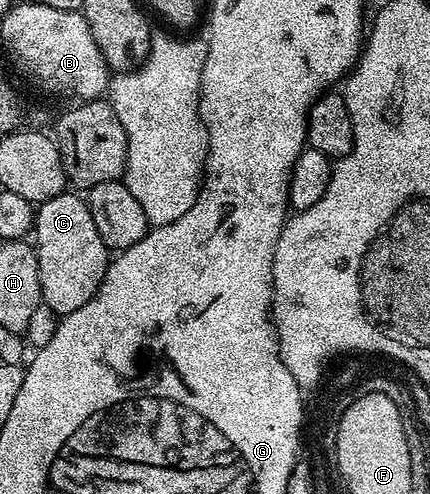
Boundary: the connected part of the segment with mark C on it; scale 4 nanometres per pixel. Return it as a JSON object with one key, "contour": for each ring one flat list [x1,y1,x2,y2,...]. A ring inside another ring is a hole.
{"contour":[[64,191,53,199,38,202,33,226,43,304,60,318,68,317,77,307,85,307,93,299,109,264,109,250,101,243,101,235,97,235,91,208,78,192,71,192,75,191]]}

